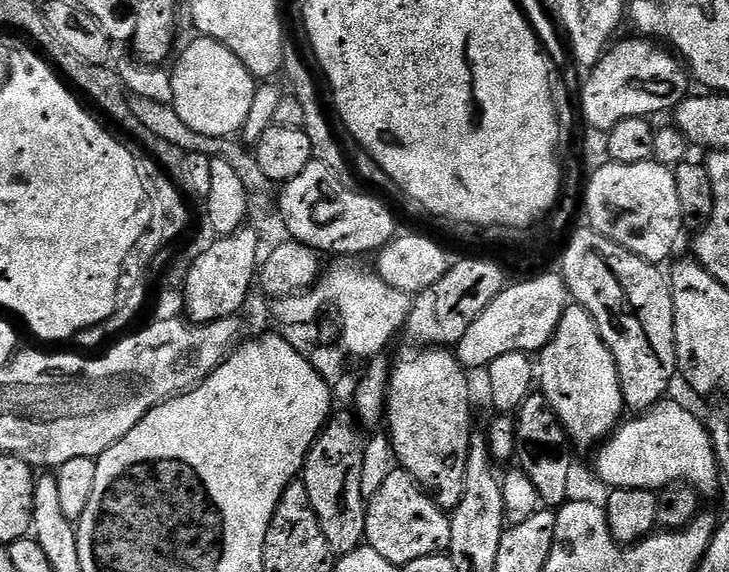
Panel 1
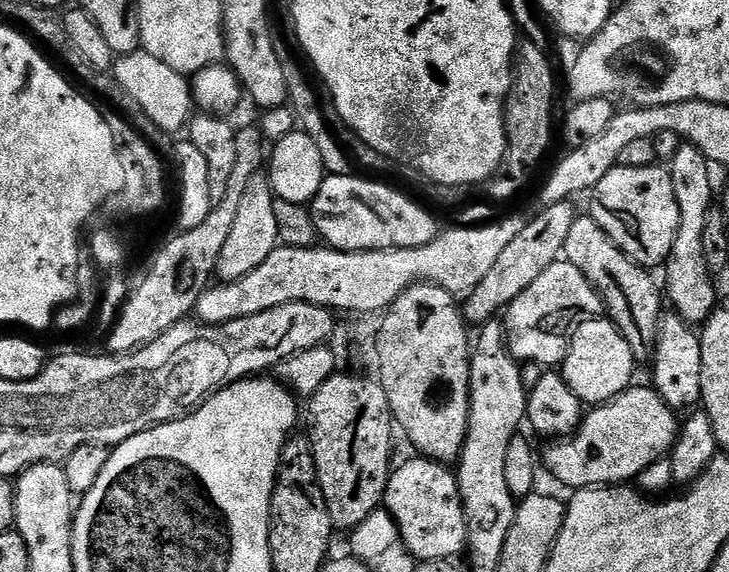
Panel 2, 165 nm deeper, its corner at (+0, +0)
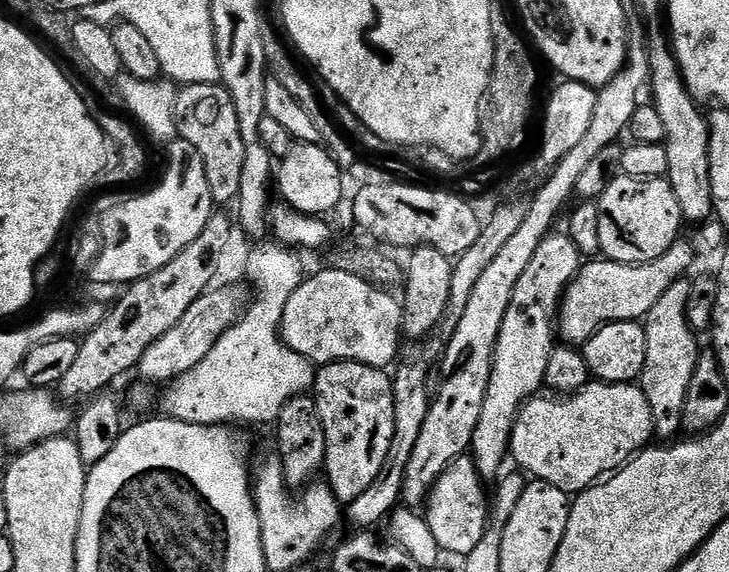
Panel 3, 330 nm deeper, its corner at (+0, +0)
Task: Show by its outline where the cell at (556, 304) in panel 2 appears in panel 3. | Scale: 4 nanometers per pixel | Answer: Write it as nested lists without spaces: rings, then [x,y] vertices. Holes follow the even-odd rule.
[[[681,238],[654,262],[623,264],[607,258],[592,258],[581,267],[574,279],[564,289],[558,309],[558,336],[565,345],[583,346],[603,324],[619,320],[643,321],[654,302],[693,271],[697,249],[693,241]]]

